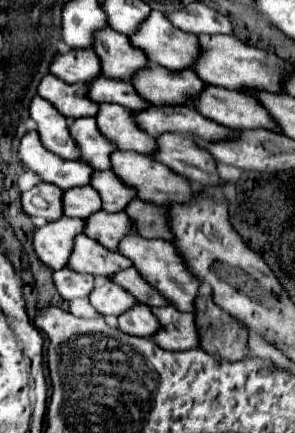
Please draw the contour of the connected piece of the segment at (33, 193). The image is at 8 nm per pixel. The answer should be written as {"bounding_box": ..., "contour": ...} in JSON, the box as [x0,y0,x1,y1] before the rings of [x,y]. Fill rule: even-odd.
{"bounding_box":[21,183,63,221],"contour":[[[39,183],[25,191],[21,203],[31,217],[41,215],[49,221],[63,217],[63,191],[53,183]]]}

